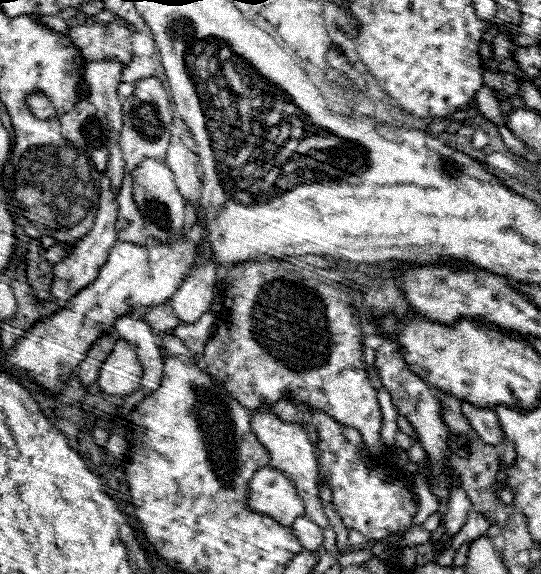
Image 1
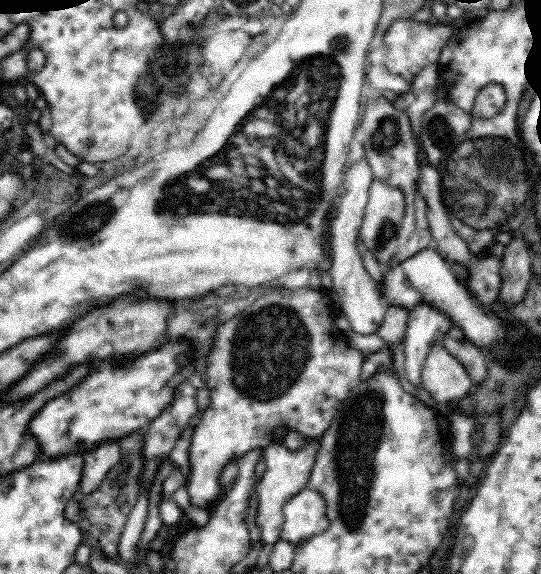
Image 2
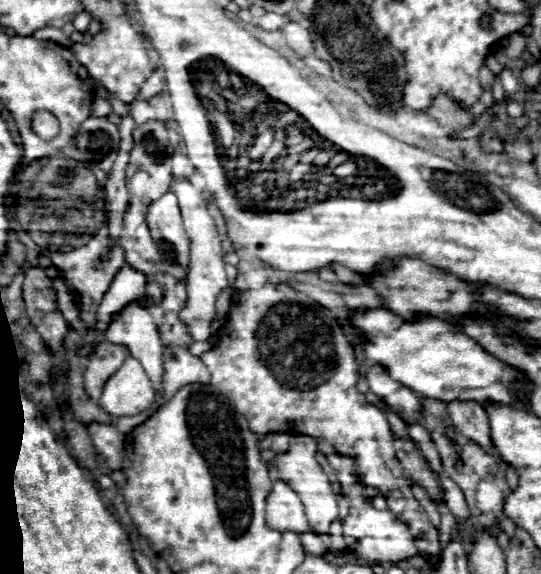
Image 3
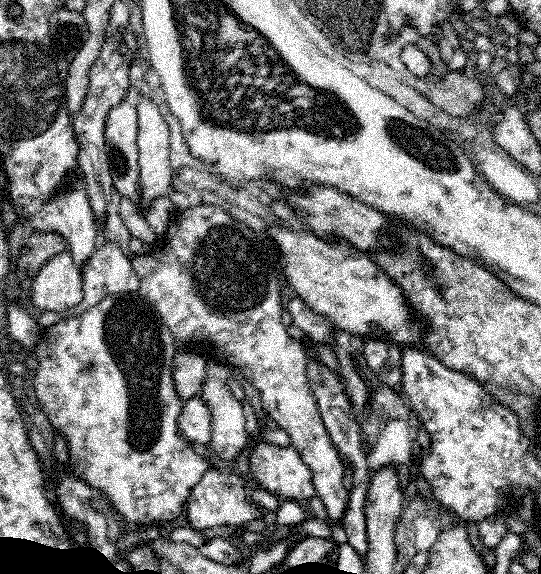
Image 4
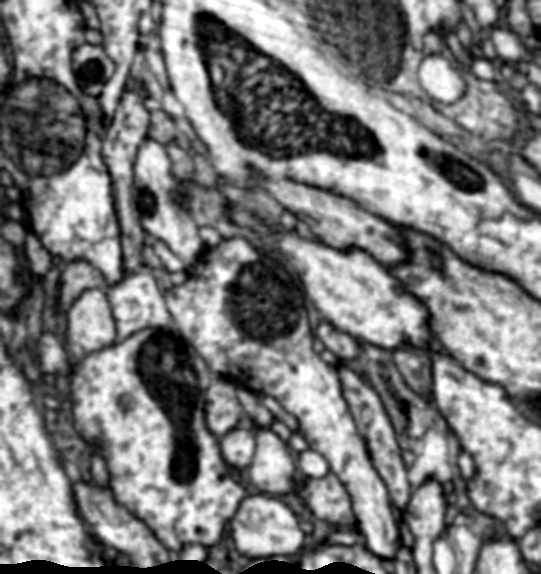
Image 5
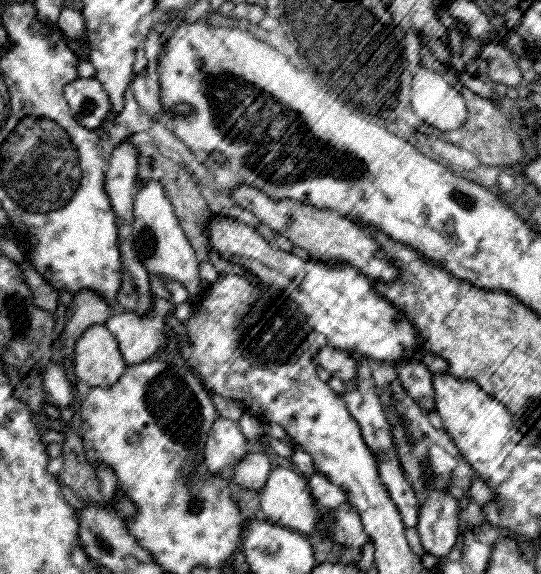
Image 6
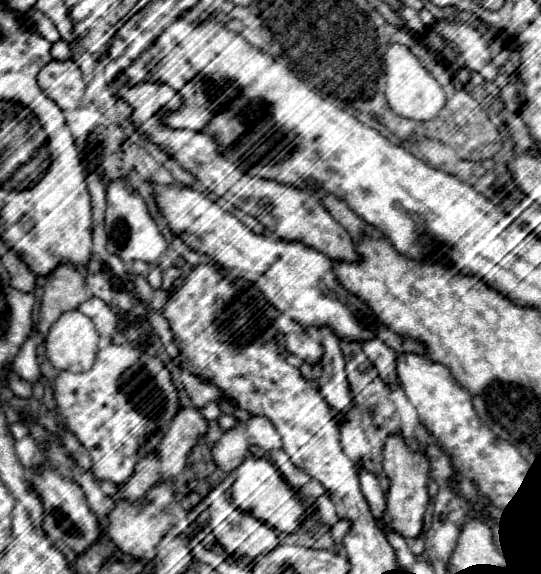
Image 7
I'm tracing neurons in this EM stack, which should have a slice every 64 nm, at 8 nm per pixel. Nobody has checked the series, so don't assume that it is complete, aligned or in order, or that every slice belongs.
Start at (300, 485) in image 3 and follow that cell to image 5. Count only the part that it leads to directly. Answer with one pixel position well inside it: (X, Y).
(273, 470)

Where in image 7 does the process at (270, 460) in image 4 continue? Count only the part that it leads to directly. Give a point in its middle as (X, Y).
(327, 514)

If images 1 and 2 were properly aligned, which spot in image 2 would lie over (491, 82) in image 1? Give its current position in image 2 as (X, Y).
(39, 138)

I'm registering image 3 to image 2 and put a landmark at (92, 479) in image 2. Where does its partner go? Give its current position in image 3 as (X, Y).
(487, 446)

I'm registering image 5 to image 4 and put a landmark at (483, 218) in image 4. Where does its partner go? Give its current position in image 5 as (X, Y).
(512, 235)

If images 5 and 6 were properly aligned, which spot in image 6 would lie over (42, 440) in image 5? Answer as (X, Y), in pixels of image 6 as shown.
(51, 478)

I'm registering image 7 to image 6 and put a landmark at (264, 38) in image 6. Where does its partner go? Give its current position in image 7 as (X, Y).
(240, 24)

